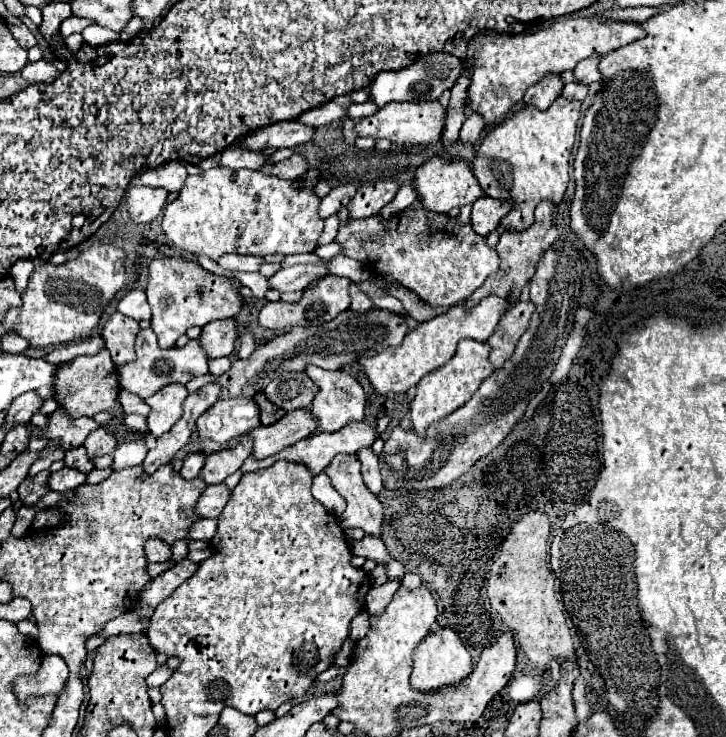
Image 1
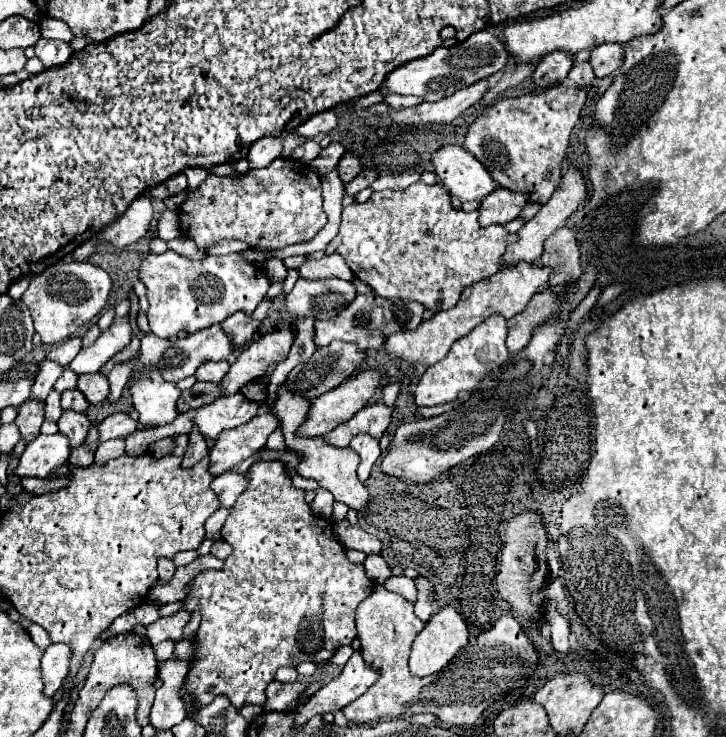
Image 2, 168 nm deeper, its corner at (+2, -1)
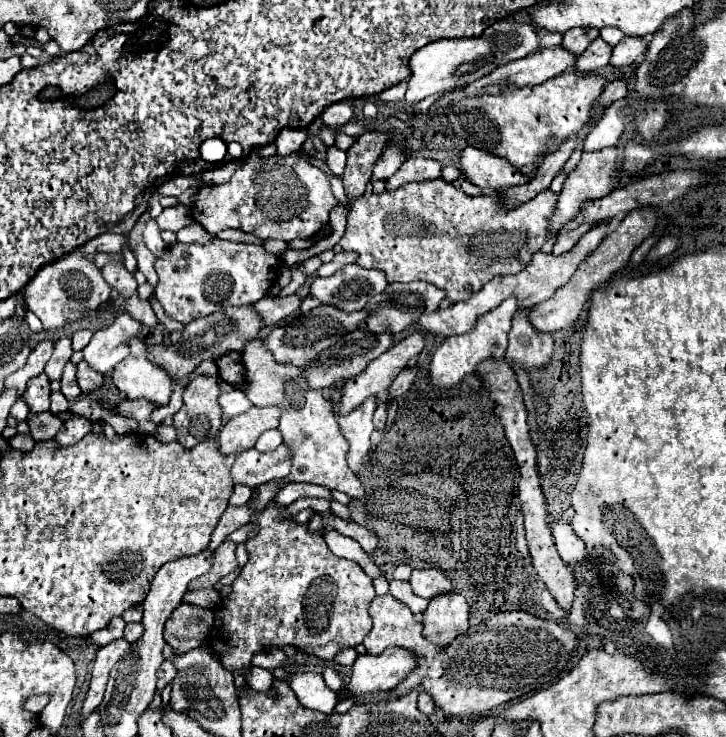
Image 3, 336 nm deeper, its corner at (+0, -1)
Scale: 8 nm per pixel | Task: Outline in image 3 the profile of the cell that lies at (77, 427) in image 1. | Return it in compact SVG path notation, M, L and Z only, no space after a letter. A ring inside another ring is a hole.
M72 362L66 364L66 368L64 368L64 376L62 376L60 384L62 384L62 394L64 394L70 402L74 402L74 400L82 394L80 386L78 386L78 382L76 382L76 366L74 366Z

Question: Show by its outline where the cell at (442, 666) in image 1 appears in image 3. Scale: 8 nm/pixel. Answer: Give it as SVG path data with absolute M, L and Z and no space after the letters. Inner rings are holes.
M450 592L430 600L424 612L424 638L438 650L452 644L454 638L468 630L468 604L464 596Z

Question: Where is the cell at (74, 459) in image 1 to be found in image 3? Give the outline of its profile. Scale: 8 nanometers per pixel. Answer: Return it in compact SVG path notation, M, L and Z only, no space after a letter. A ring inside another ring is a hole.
M52 392L52 404L50 404L50 412L60 416L62 412L68 412L68 400L60 394L60 392Z

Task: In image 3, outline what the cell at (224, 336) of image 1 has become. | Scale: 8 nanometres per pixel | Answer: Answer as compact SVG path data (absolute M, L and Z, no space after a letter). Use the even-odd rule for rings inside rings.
M296 294L286 296L286 298L270 298L270 296L266 296L264 300L258 300L252 306L254 306L256 314L262 318L264 326L274 326L280 320L284 320L286 316L290 316L294 310L300 308L300 298Z

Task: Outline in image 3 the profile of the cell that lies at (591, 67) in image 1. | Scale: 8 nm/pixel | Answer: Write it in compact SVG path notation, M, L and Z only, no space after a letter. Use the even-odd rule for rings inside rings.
M626 36L620 44L614 46L612 50L612 58L610 58L610 66L614 68L624 68L624 66L630 66L632 62L636 62L642 54L644 54L644 46L648 42L644 38L632 38L632 36Z

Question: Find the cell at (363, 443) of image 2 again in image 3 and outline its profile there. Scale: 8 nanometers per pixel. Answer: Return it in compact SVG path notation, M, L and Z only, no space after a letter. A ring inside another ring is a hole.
M376 398L366 400L360 408L352 410L348 416L336 416L340 430L350 442L350 452L348 452L348 464L352 472L358 472L364 458L372 450L372 436L374 436L374 424L372 424L372 414L376 410Z

